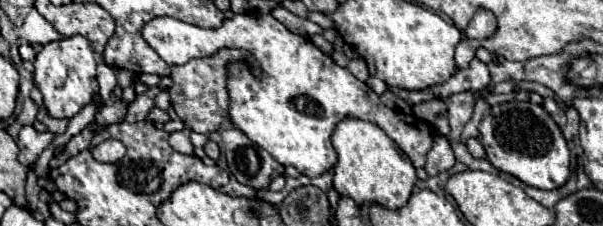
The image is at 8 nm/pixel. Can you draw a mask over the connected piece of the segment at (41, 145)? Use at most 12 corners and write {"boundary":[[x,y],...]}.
{"boundary":[[35,127],[19,131],[19,163],[29,167],[55,139]]}

